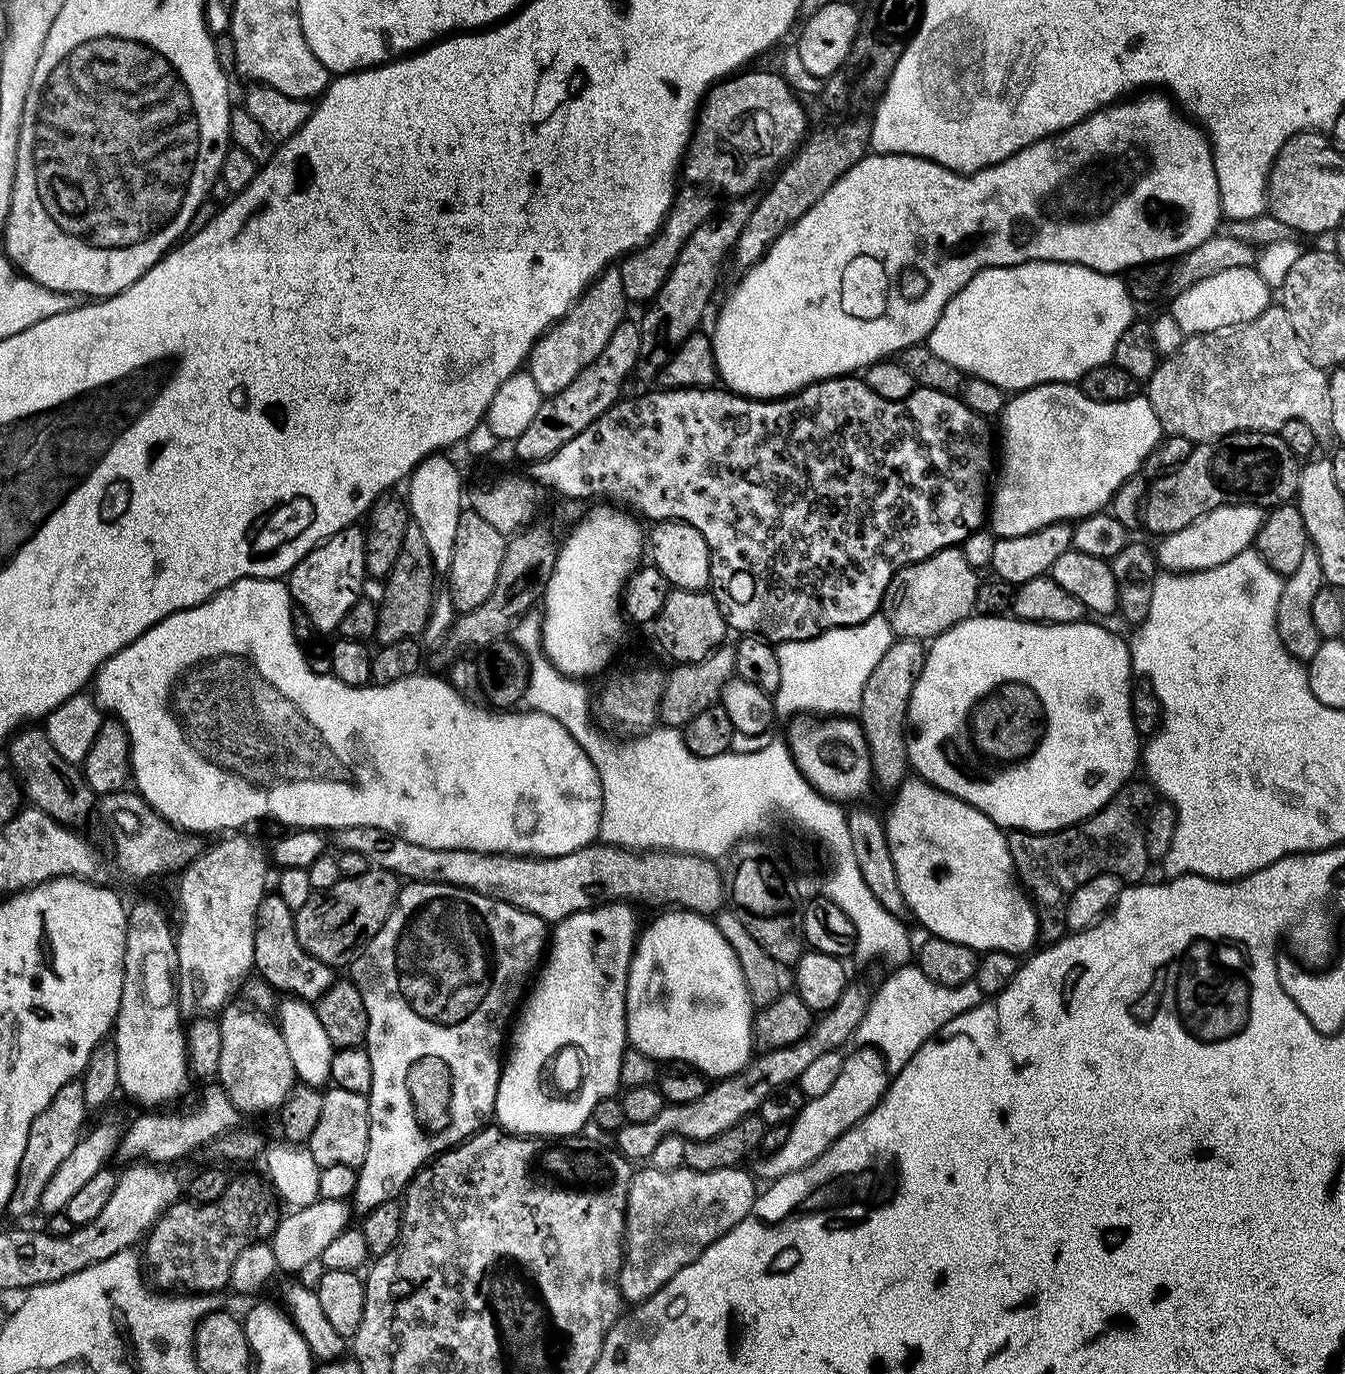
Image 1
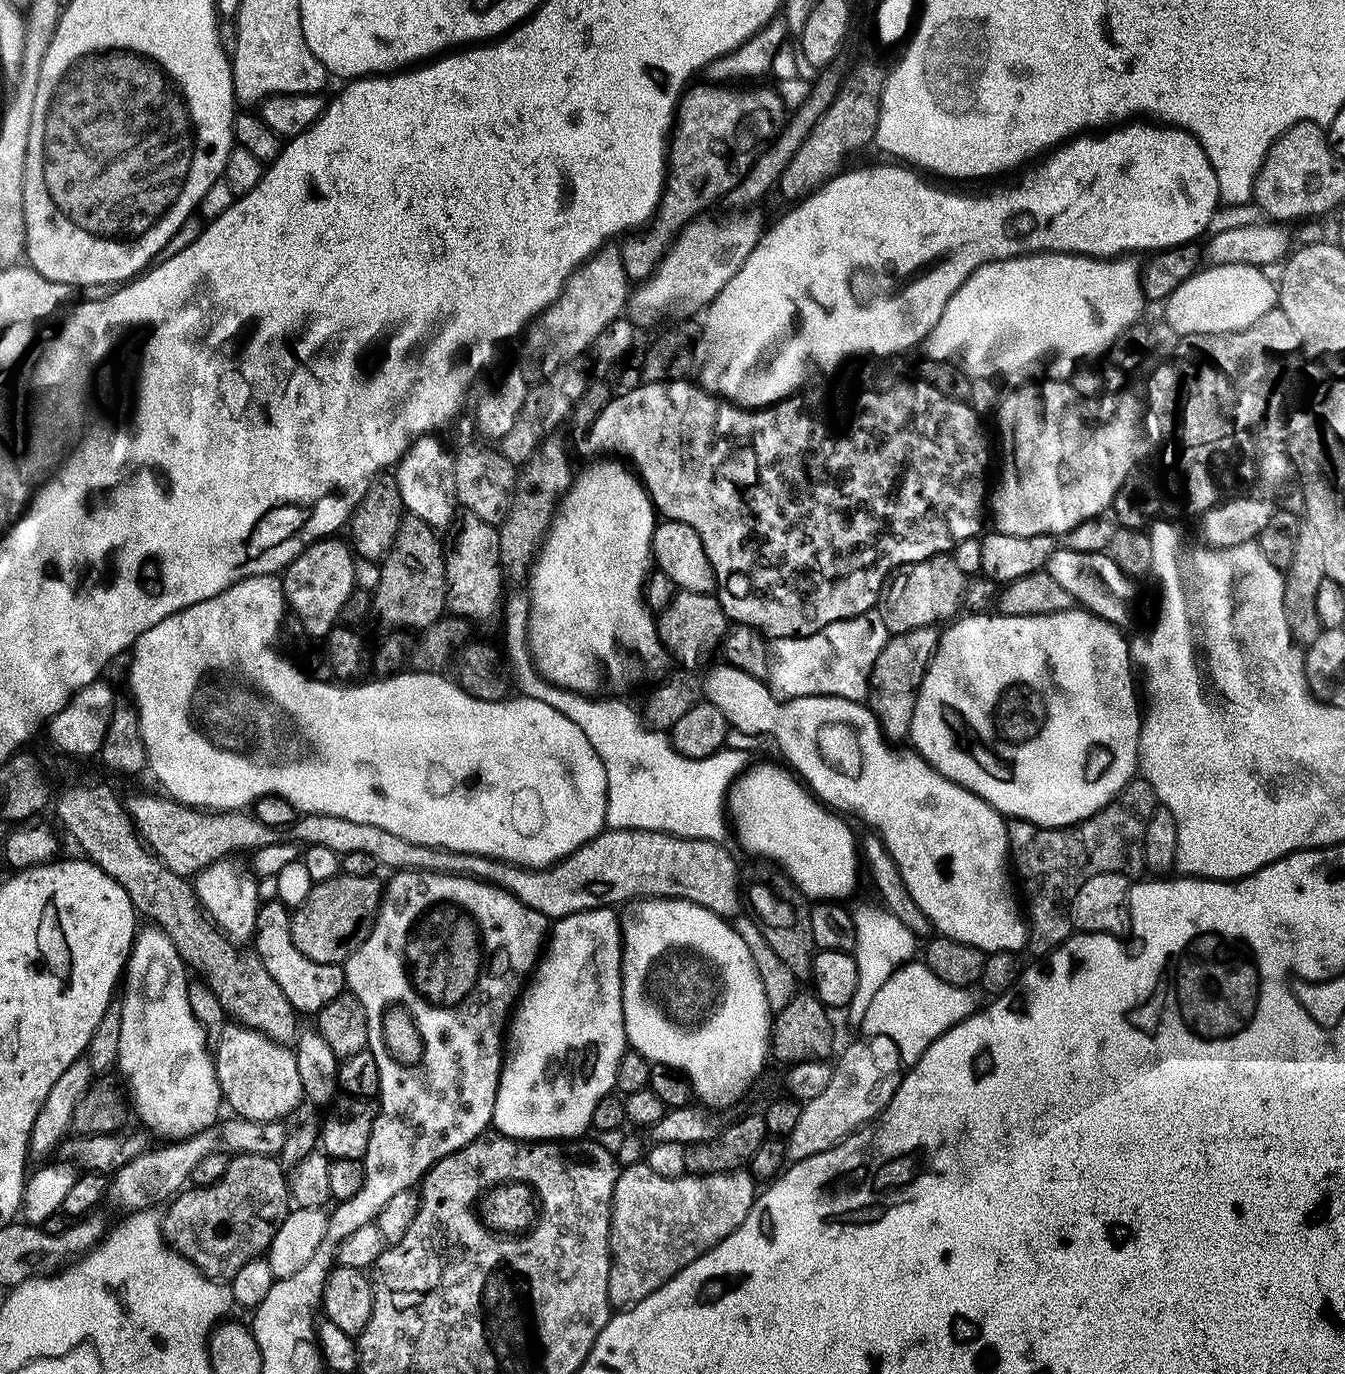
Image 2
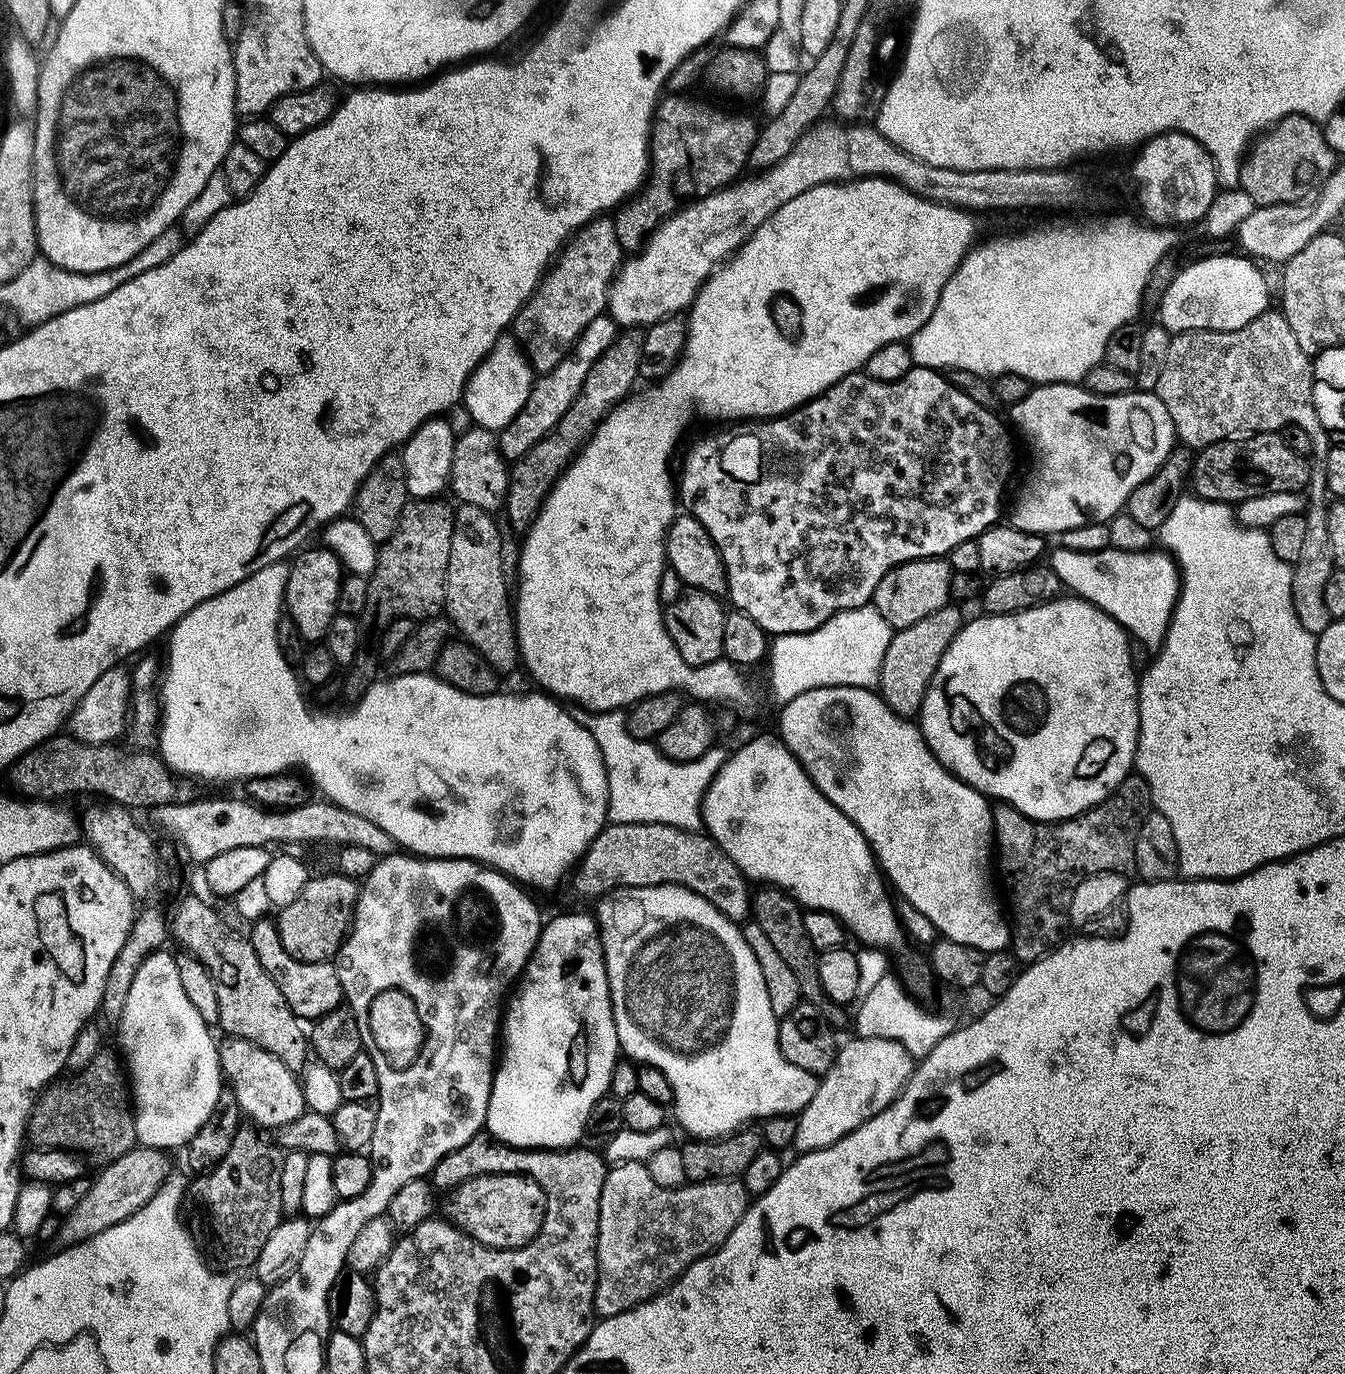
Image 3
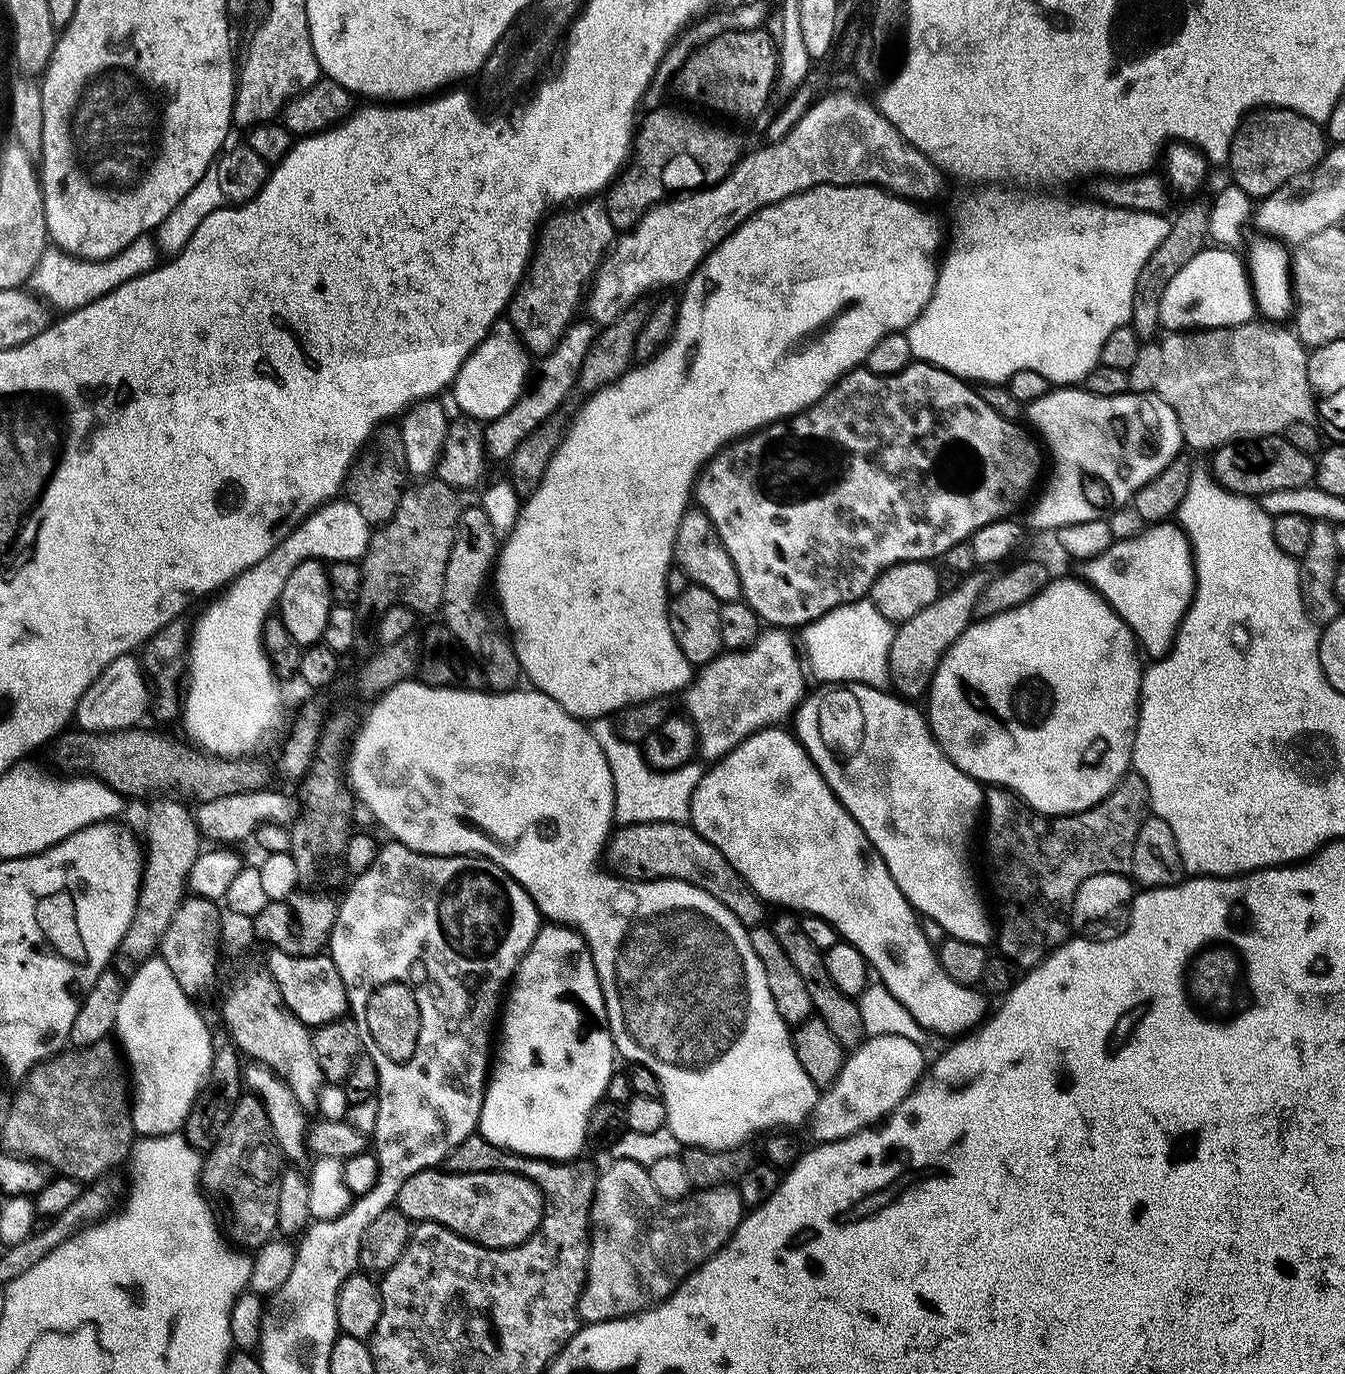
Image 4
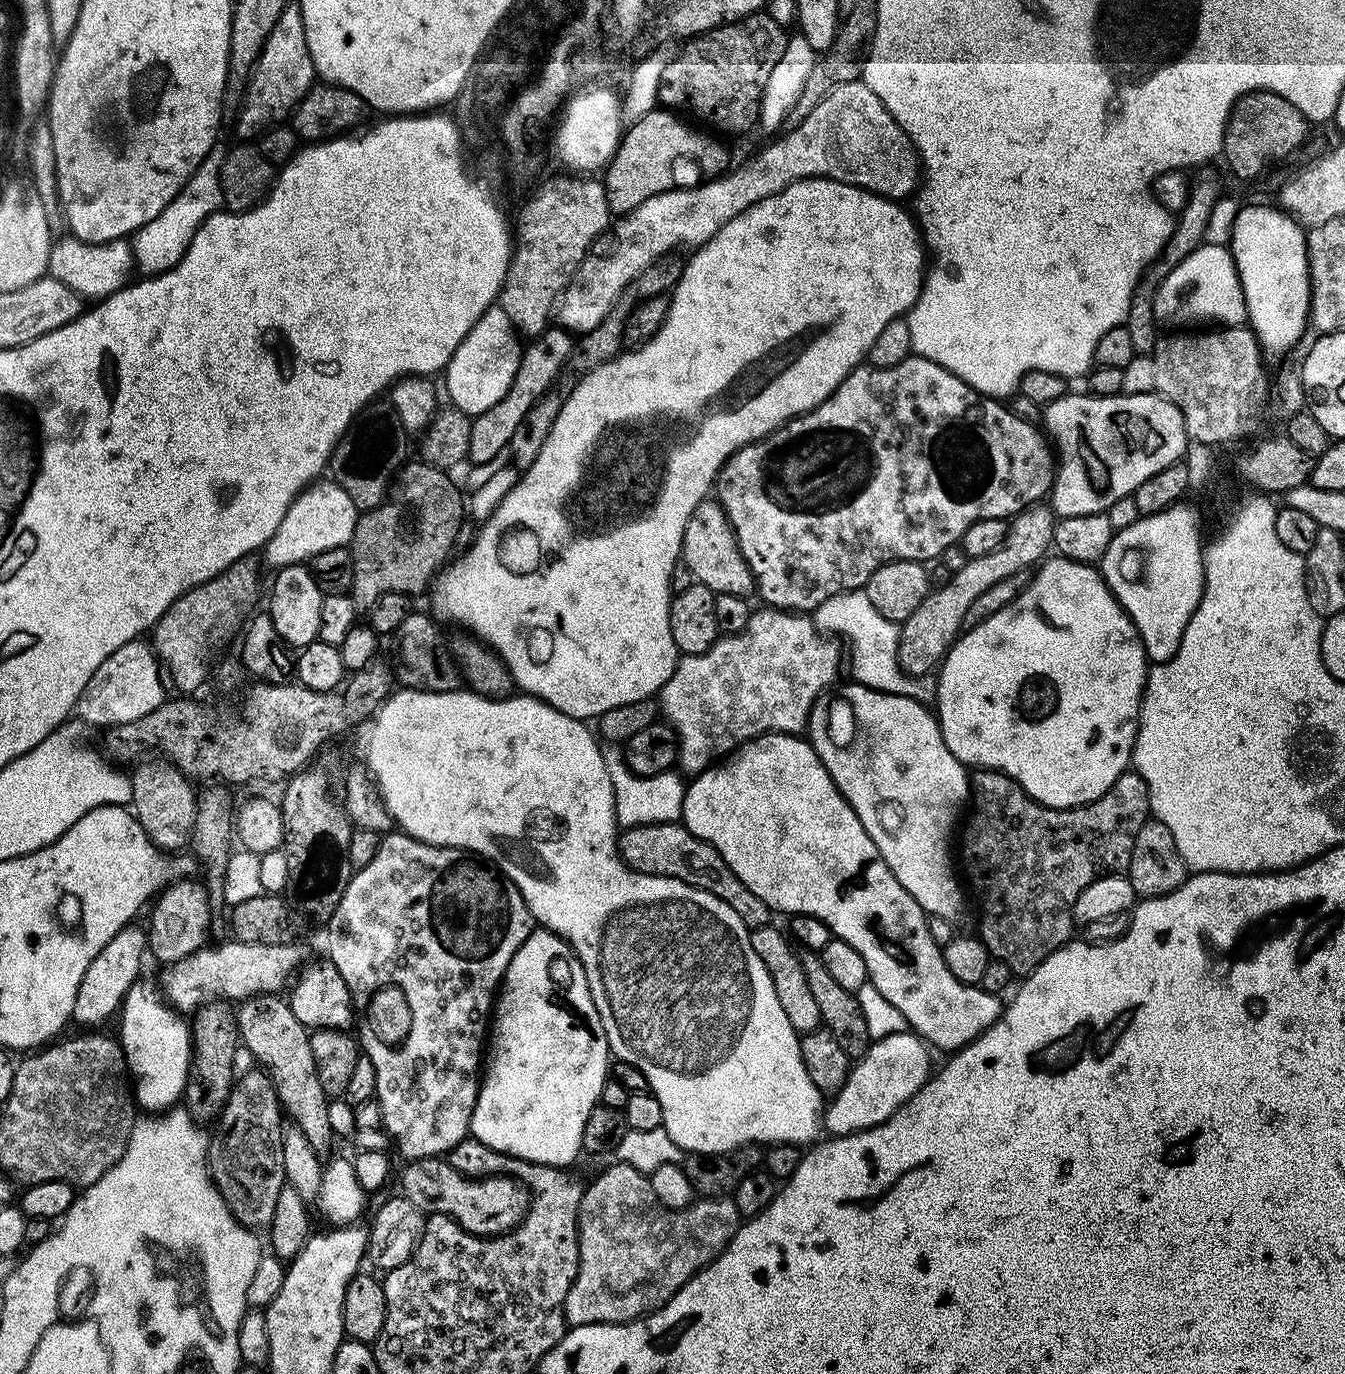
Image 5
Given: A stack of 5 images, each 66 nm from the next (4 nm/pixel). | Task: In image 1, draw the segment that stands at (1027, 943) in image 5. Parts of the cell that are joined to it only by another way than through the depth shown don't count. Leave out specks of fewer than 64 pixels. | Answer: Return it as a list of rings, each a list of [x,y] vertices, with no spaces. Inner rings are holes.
[[[1135,780],[1122,785],[1092,816],[1069,828],[1060,828],[1057,832],[1012,830],[1007,833],[1012,866],[1036,909],[1041,941],[1055,942],[1069,935],[1070,898],[1090,878],[1114,874],[1121,882],[1140,882],[1147,877],[1144,875],[1148,872],[1150,857],[1146,830],[1158,796],[1151,783]]]

